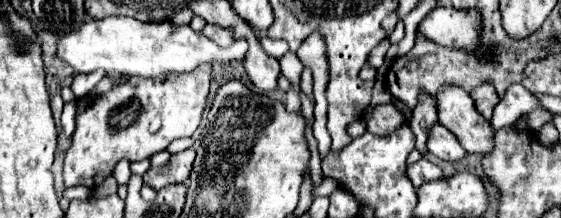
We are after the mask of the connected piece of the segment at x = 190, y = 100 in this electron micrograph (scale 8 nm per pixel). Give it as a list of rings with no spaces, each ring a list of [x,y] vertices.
[[[202,64],[202,66],[198,66],[194,72],[188,72],[188,74],[166,74],[166,76],[162,76],[162,80],[160,80],[160,78],[156,78],[156,80],[152,80],[152,78],[130,78],[126,84],[122,84],[122,86],[118,86],[118,88],[112,88],[110,92],[106,92],[106,94],[102,94],[102,96],[98,96],[98,98],[92,98],[90,104],[88,104],[88,108],[86,108],[82,114],[76,116],[76,132],[74,132],[74,136],[72,136],[72,146],[66,150],[66,158],[64,158],[64,182],[66,182],[66,186],[84,184],[84,186],[96,188],[104,178],[108,178],[108,176],[112,174],[112,170],[114,170],[114,166],[116,166],[116,162],[118,162],[120,158],[128,158],[130,162],[140,162],[140,160],[144,160],[144,158],[150,158],[150,156],[156,154],[156,152],[162,152],[172,140],[192,136],[194,130],[196,130],[198,124],[200,124],[202,110],[204,110],[206,98],[208,98],[208,88],[210,88],[210,64]]]

